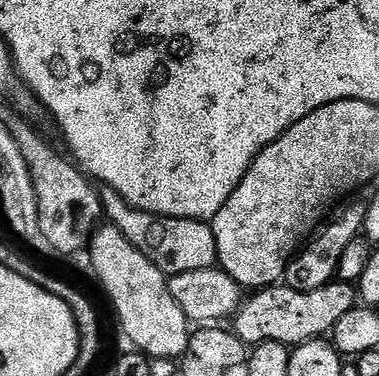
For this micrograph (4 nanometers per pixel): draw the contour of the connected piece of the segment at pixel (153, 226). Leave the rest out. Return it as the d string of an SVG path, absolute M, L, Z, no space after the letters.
M102 185L98 189L98 198L102 200L105 220L115 225L141 253L151 261L167 278L184 275L184 271L204 271L218 265L216 235L213 224L192 217L156 217L142 209L133 209L112 187Z

